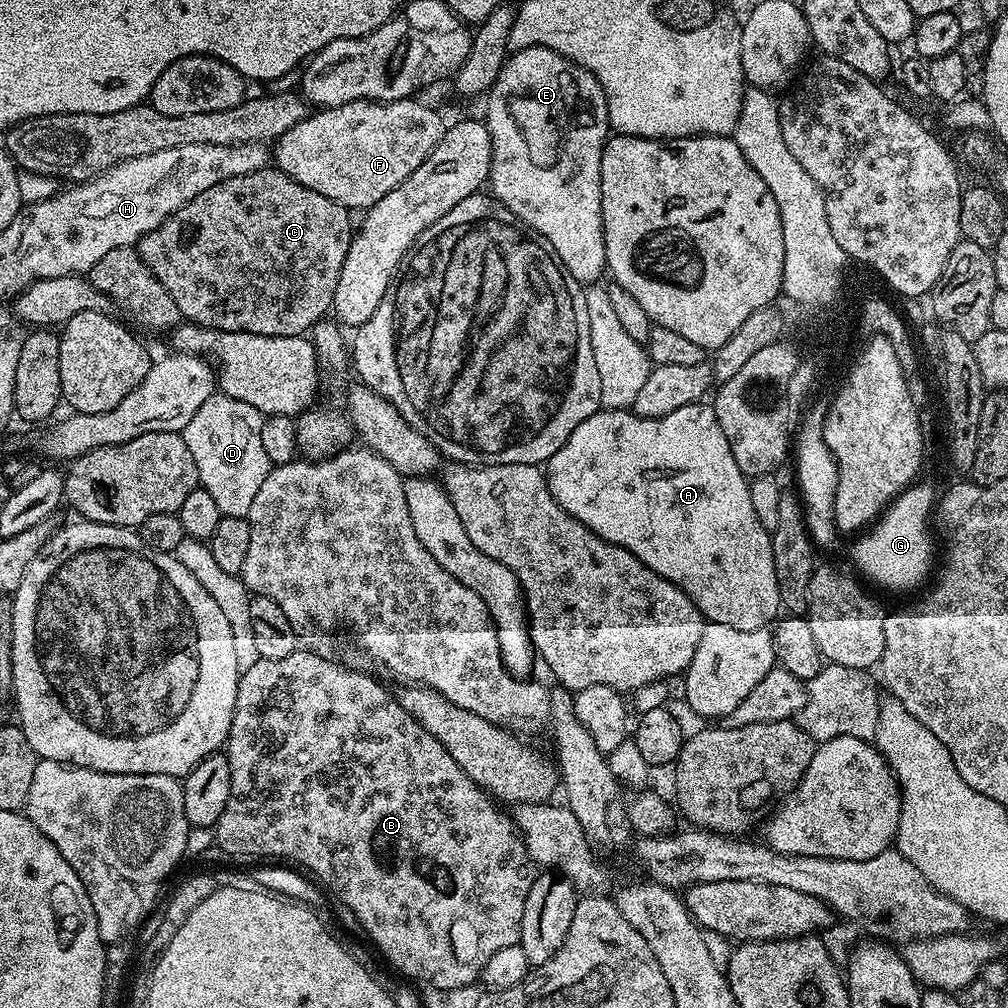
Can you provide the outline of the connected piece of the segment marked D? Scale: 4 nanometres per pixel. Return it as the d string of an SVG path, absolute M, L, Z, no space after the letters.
M218 392L199 407L181 432L194 457L201 487L217 503L223 516L247 517L259 487L271 472L272 465L262 445L263 421L263 413L250 403Z

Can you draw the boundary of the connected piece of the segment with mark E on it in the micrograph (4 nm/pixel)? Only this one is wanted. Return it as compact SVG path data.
M522 48L513 51L508 59L504 61L498 78L492 83L486 93L488 99L488 116L486 123L488 133L492 139L492 169L488 175L490 181L490 192L501 204L506 205L514 213L516 219L522 224L535 230L541 236L543 243L556 252L557 258L562 266L582 286L592 286L597 283L600 275L606 272L606 246L604 245L604 223L602 222L602 182L600 171L602 170L602 150L604 143L610 135L608 123L608 103L602 86L582 66L570 62L562 54L558 54L549 48Z

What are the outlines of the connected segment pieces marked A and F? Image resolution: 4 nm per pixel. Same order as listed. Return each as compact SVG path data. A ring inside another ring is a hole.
M701 402L682 406L682 410L674 410L674 414L666 414L663 418L646 418L637 416L631 410L601 410L594 413L546 462L546 475L550 494L578 522L585 524L591 532L598 534L608 544L617 544L630 554L634 554L643 564L650 566L662 578L678 585L698 606L705 621L714 624L725 624L738 630L758 630L768 628L777 619L782 605L778 594L778 578L774 574L774 554L772 553L772 537L762 523L750 502L749 477L738 470L738 462L734 462L734 454L730 450L730 442L726 442L726 434L722 434L722 426L718 426L716 409L711 403Z
M409 98L407 100L389 100L387 103L377 102L374 100L355 100L349 104L343 104L337 108L321 108L313 111L302 122L295 124L290 130L286 130L286 134L282 134L279 140L274 144L274 164L281 172L286 173L290 178L294 178L298 182L302 182L302 186L318 190L318 194L326 194L326 198L330 198L334 202L338 202L342 207L355 210L367 210L373 208L382 198L386 198L386 194L390 194L390 190L394 190L406 178L410 178L410 174L414 174L414 170L418 170L418 166L422 166L422 162L434 150L434 146L438 146L438 142L444 136L446 127L445 121L440 121L440 116L432 108L427 108L424 104L419 104L419 99Z

